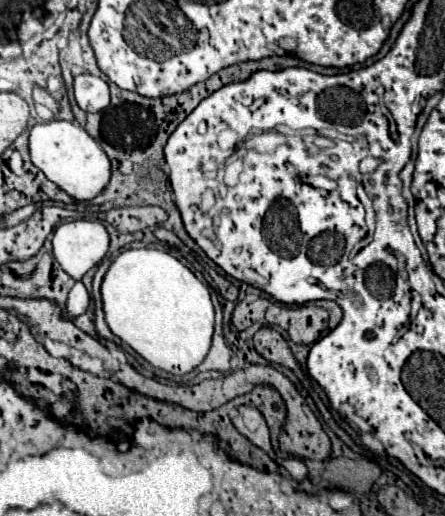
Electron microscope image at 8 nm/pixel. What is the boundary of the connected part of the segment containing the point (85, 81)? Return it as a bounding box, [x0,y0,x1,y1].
[74,75,110,113]

